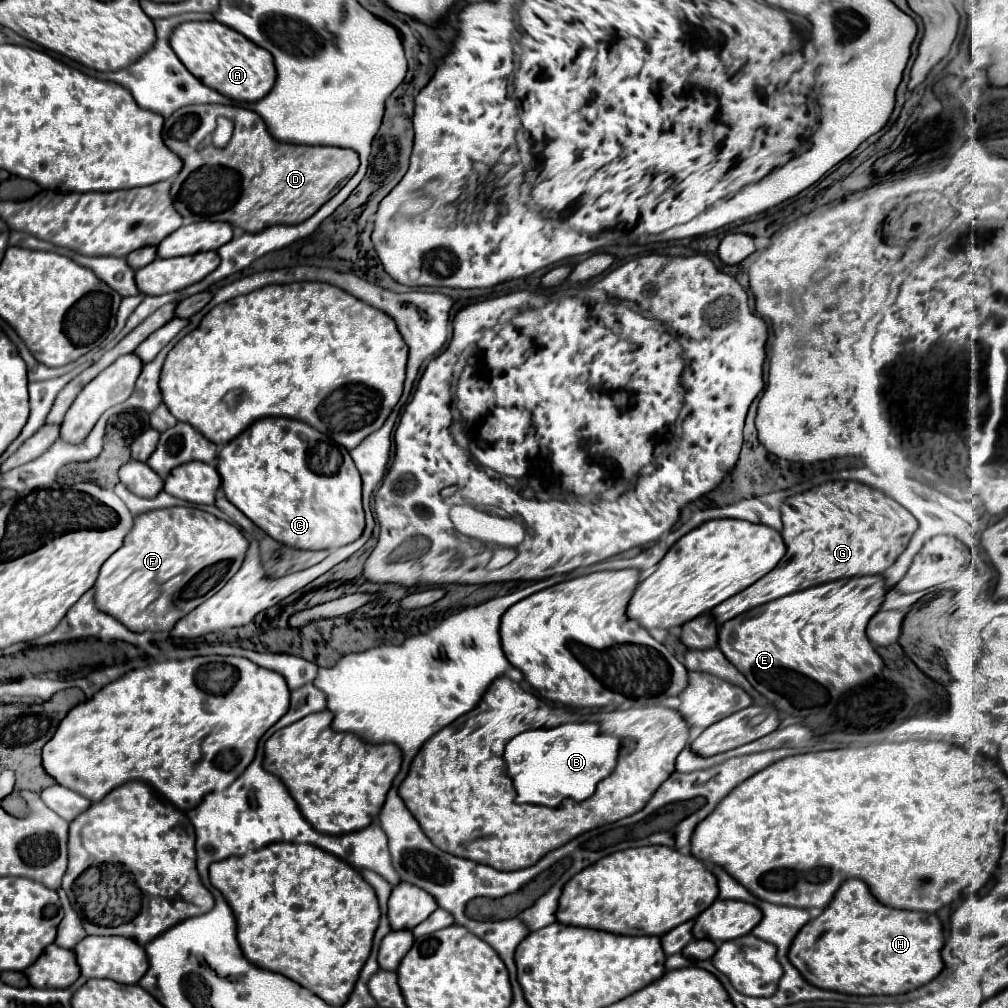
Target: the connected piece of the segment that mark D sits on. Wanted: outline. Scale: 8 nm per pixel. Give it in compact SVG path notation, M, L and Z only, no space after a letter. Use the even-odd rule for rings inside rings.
M183 106L165 120L163 142L183 160L183 168L171 184L173 204L183 220L221 220L243 232L261 232L275 224L301 224L359 168L359 156L355 150L275 140L263 118L241 106ZM217 116L233 120L235 140L231 140L227 148L207 146L205 150L197 150L203 136L213 132Z

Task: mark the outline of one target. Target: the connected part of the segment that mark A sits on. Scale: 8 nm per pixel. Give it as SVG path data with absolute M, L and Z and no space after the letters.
M217 20L181 24L171 36L171 48L195 78L235 102L261 100L277 78L273 56L265 48Z

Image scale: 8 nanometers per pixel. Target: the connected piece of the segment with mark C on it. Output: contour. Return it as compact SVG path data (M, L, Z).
M263 418L251 428L243 430L235 440L219 452L219 476L227 500L235 504L255 526L265 530L271 538L301 550L325 550L351 544L363 534L365 516L361 506L361 476L345 454L327 434L293 418Z

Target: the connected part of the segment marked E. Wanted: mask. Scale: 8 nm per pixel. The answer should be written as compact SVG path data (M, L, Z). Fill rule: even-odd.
M883 576L843 578L837 582L819 584L817 588L783 596L725 622L719 628L719 648L749 680L749 684L779 710L781 716L793 716L793 710L815 708L827 704L829 700L837 700L847 690L865 684L883 670L883 660L869 642L865 628L867 622L879 612L885 594L887 586Z

